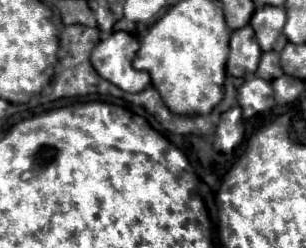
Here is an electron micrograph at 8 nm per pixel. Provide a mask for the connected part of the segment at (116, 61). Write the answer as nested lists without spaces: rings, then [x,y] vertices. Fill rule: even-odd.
[[[115,31],[107,39],[99,41],[91,53],[91,65],[95,71],[127,93],[139,93],[151,85],[151,77],[145,71],[133,69],[133,57],[139,49],[139,41],[125,31]]]

